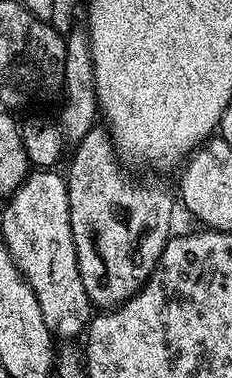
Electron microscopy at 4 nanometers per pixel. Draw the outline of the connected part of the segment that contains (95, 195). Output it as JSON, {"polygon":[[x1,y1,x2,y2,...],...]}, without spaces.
{"polygon":[[97,125,77,142,70,169,66,175,67,195,70,199,70,223,78,255,79,275,87,297,95,308,107,311,128,301,144,286,161,253,172,236,172,215,175,196,156,181,134,179,119,159,107,128]]}

